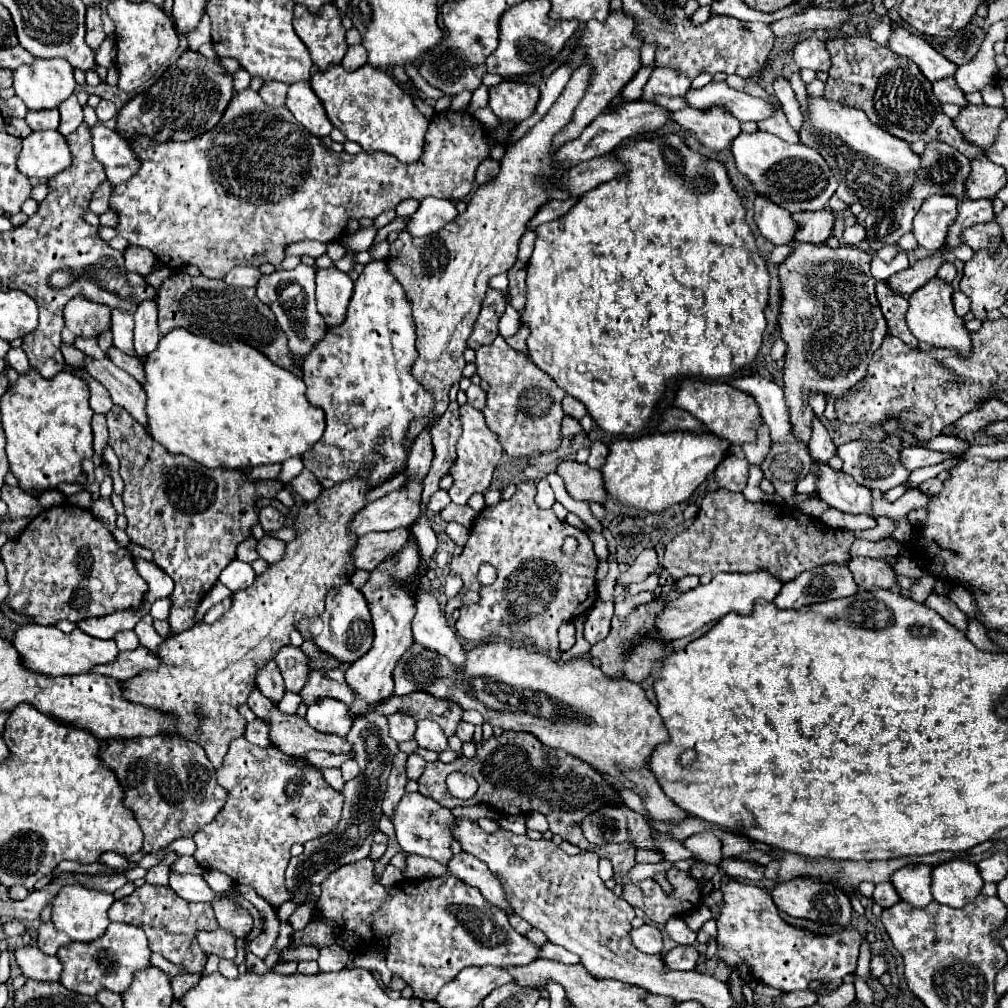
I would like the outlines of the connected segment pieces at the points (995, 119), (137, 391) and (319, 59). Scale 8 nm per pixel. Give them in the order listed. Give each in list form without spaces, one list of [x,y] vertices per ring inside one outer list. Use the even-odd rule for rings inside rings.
[[[964,106],[960,114],[952,120],[952,124],[966,142],[986,150],[990,148],[990,142],[994,142],[994,134],[998,132],[998,122],[1002,122],[1004,116],[1006,110],[1002,108]]]
[[[86,356],[82,370],[88,372],[94,380],[98,380],[110,392],[114,404],[126,408],[146,428],[144,394],[136,378],[130,378],[130,374],[126,374],[124,370],[118,370],[108,358],[94,360]]]
[[[294,6],[294,30],[310,50],[312,62],[318,70],[326,70],[332,64],[340,64],[346,44],[346,30],[340,14],[334,6],[324,6],[318,14],[308,14],[306,6]]]

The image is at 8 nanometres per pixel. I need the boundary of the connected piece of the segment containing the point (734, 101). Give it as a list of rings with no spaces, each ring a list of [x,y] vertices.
[[[714,80],[702,88],[690,88],[684,94],[684,100],[688,106],[696,110],[708,110],[720,106],[740,122],[748,122],[748,120],[760,122],[768,118],[774,110],[766,100],[732,90],[726,82],[714,82]]]

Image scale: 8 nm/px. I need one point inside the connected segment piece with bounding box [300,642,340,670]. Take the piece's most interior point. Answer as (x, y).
(316, 659)

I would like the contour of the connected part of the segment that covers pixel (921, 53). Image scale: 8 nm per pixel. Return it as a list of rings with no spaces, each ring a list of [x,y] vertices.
[[[892,28],[892,36],[886,42],[886,48],[898,56],[906,56],[908,60],[916,62],[920,72],[934,82],[934,78],[944,78],[946,74],[954,76],[956,66],[946,60],[940,52],[936,52],[922,36],[912,34],[908,28]]]

